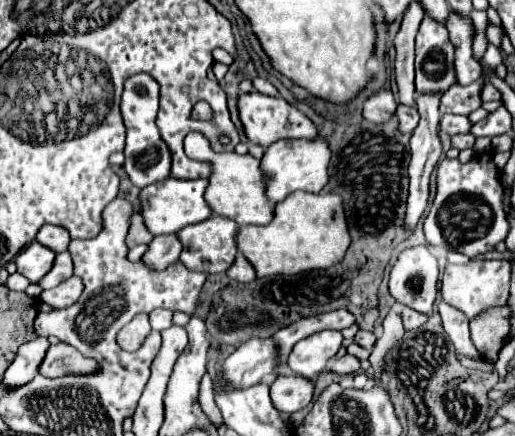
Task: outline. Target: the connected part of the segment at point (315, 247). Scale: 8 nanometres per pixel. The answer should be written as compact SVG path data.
M295 191L275 205L275 217L269 225L245 225L237 233L239 251L255 267L257 277L297 275L311 269L329 269L345 257L351 245L343 199L337 193L313 195Z

